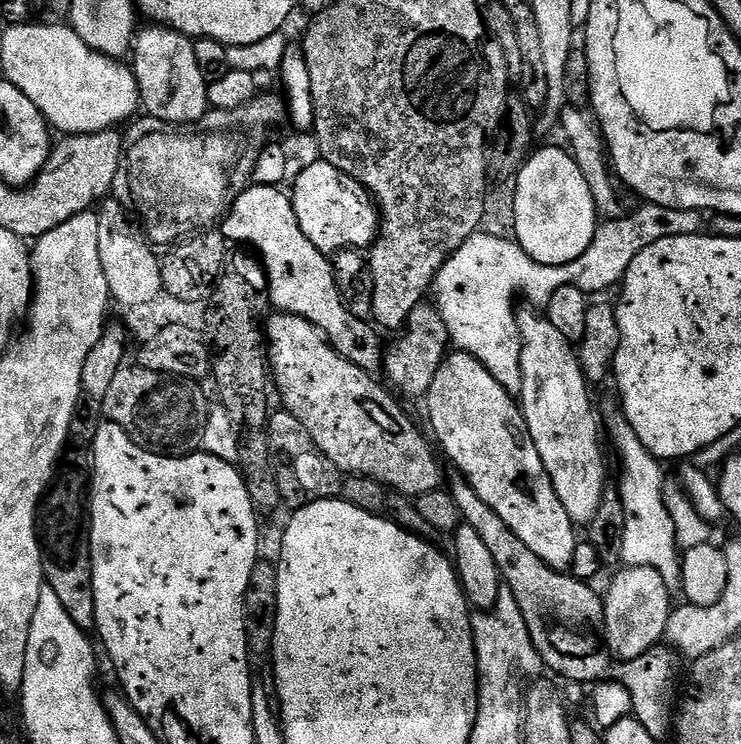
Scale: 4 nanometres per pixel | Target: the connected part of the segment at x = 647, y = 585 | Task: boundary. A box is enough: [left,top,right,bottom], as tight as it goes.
[603,567,674,661]

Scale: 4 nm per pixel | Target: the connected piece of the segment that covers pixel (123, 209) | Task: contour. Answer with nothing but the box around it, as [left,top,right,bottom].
[98,199,164,310]

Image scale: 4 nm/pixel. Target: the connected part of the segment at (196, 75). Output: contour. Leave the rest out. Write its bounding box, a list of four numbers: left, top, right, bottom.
[130,26,210,125]

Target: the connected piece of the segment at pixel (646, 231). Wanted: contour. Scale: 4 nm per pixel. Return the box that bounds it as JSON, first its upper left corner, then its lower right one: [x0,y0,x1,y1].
[434,202,701,393]

